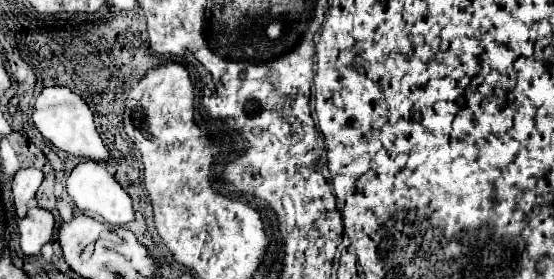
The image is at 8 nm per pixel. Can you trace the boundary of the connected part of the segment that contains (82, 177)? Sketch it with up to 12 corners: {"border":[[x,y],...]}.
{"border":[[96,160],[78,162],[68,194],[108,224],[134,220],[130,196]]}

